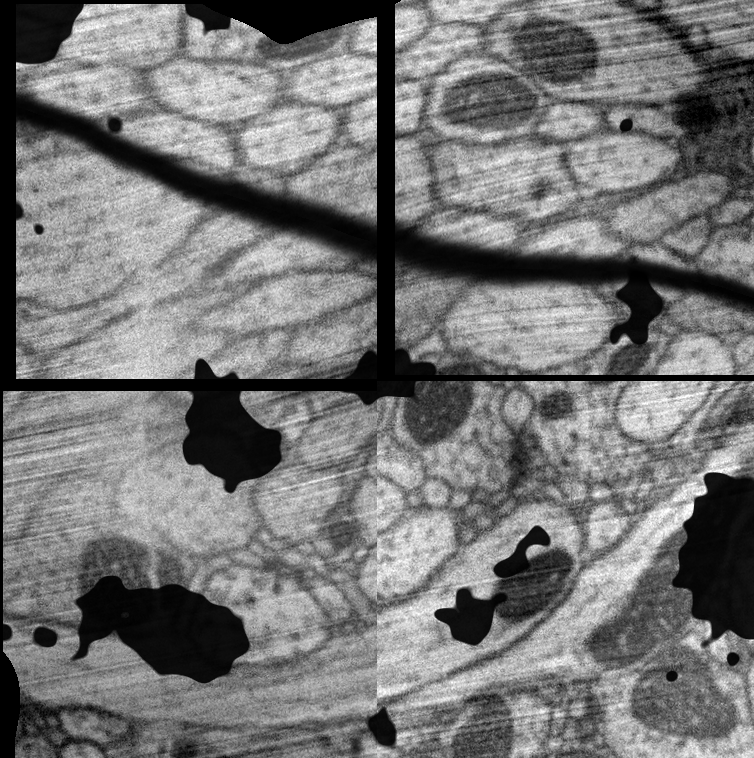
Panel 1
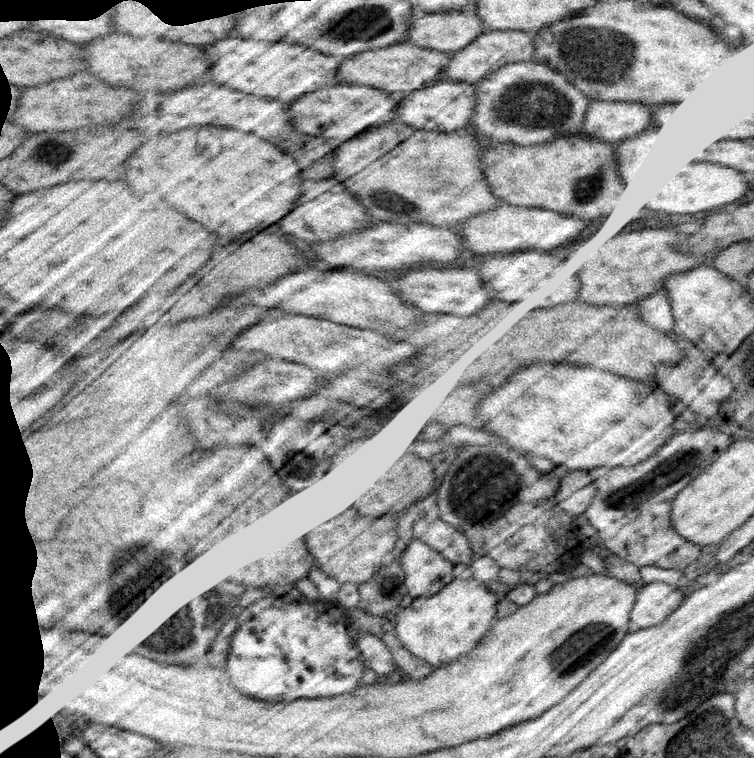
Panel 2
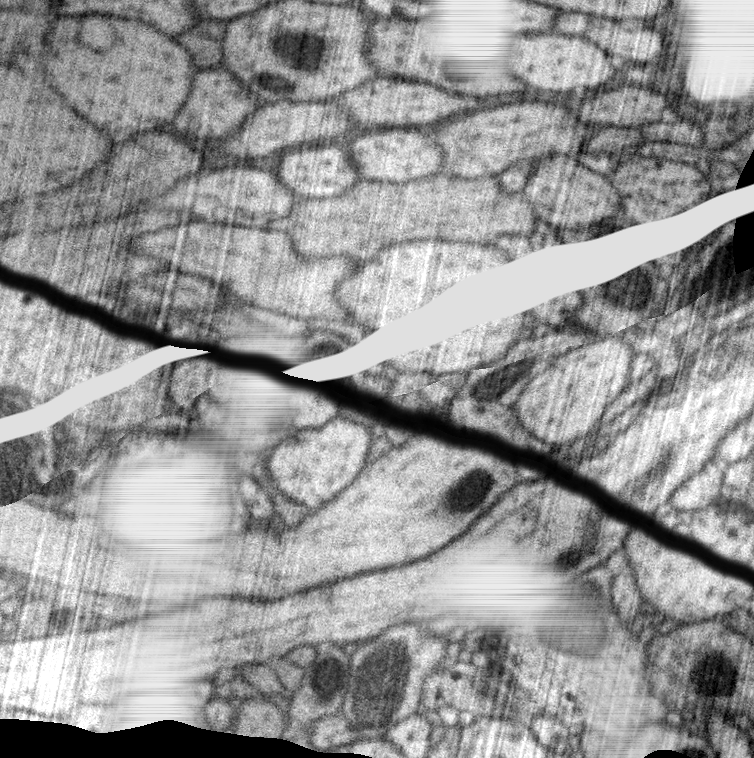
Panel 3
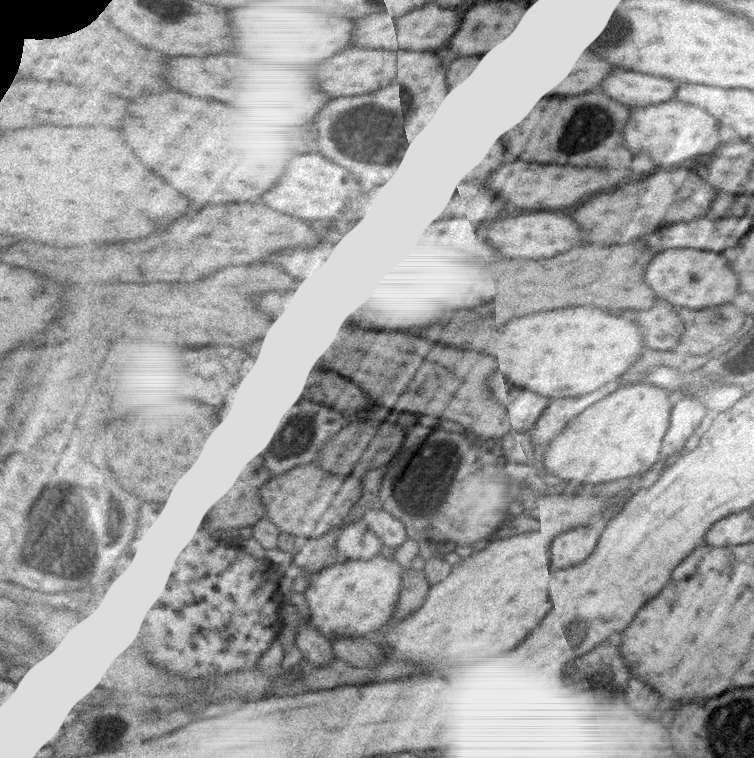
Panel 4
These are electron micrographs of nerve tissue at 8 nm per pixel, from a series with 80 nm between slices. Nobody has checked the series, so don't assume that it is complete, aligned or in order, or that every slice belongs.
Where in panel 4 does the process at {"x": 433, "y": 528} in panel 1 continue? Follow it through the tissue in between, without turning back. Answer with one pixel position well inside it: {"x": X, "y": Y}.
{"x": 348, "y": 600}

